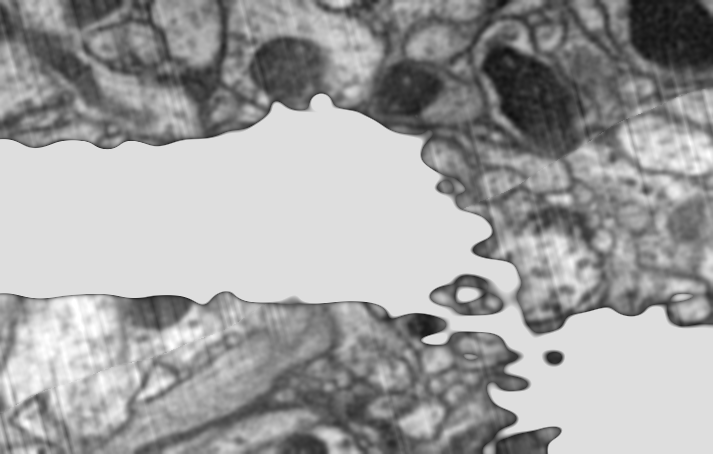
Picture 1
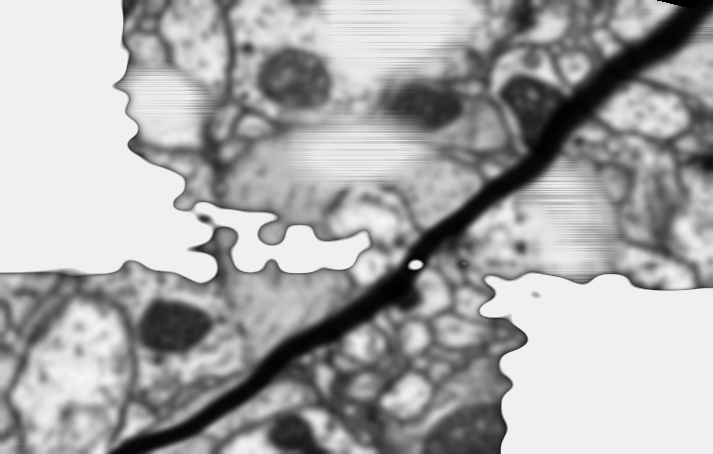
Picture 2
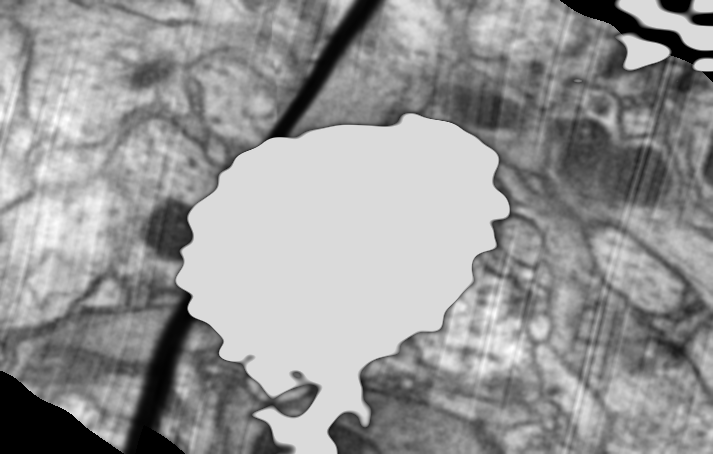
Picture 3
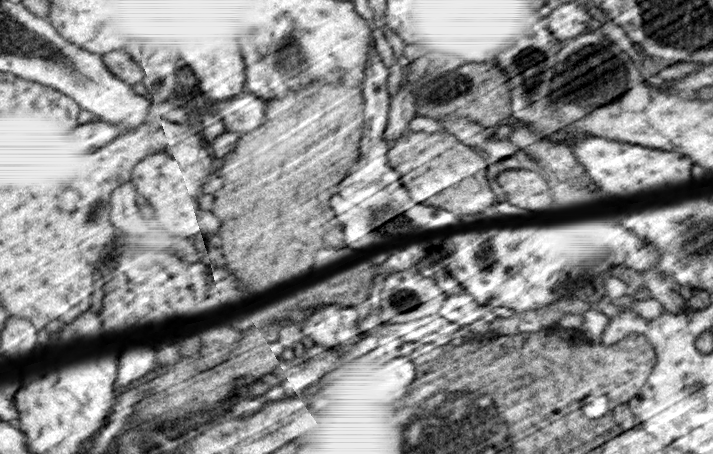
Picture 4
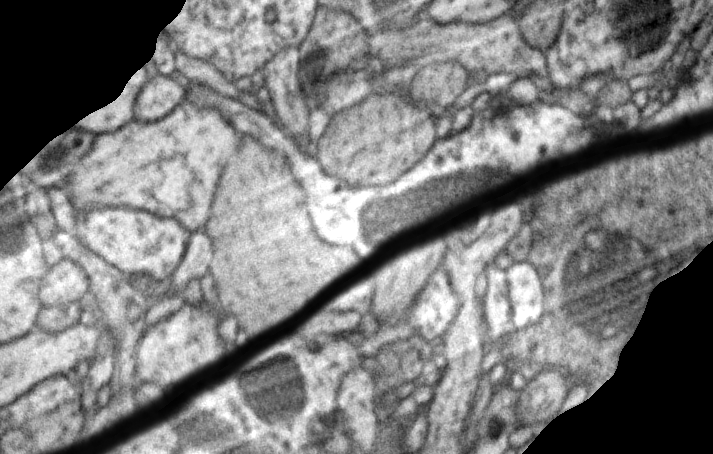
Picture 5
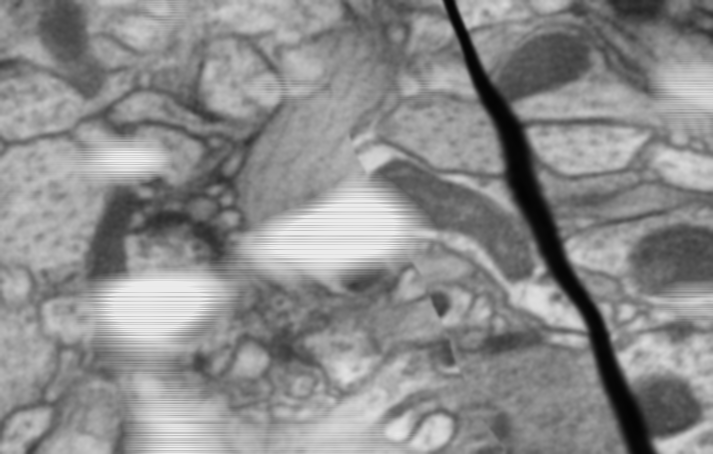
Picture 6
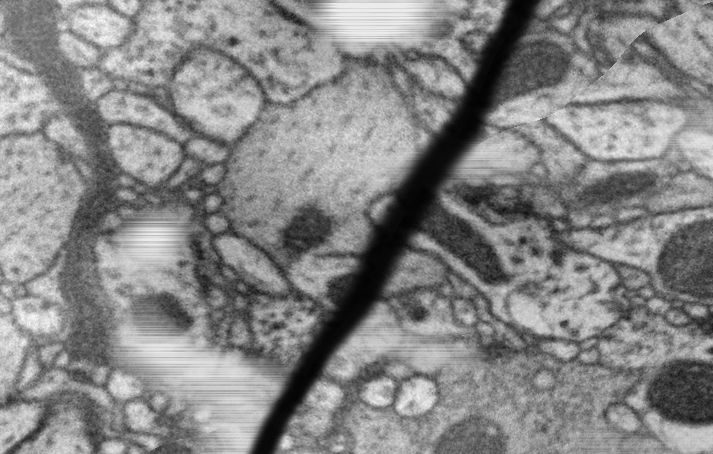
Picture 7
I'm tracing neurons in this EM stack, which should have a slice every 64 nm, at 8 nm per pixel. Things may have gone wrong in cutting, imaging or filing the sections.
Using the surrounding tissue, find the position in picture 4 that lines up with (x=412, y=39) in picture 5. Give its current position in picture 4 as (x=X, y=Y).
(x=539, y=146)

